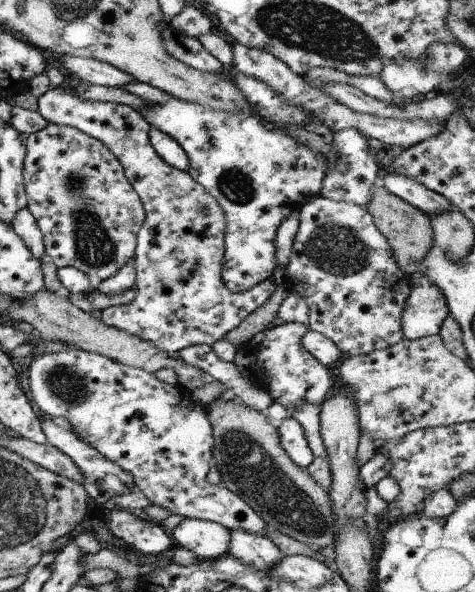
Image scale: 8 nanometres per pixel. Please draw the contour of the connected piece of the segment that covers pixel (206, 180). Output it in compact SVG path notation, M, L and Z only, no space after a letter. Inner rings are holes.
M171 98L165 103L152 102L152 106L144 106L144 110L139 113L150 126L158 128L178 142L190 160L188 175L206 188L206 192L220 204L227 223L222 272L226 287L232 292L246 292L256 284L271 279L277 266L276 232L282 220L286 220L292 212L308 202L308 196L312 198L320 195L328 158L322 152L310 150L308 144L300 144L294 136L288 136L264 118L248 112L223 112Z

